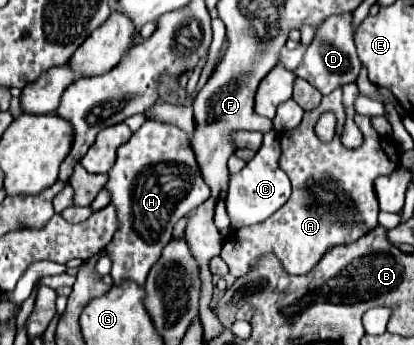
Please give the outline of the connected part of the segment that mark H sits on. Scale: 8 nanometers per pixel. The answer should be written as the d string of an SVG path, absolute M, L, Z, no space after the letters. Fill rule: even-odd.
M147 119L141 129L117 149L117 163L109 171L105 189L111 195L111 205L119 219L119 229L105 247L111 259L109 275L115 285L123 279L133 279L143 285L161 249L171 241L175 223L211 197L211 189L203 181L193 153L189 133L173 123L157 119Z

